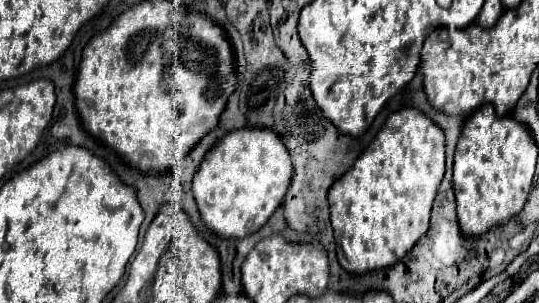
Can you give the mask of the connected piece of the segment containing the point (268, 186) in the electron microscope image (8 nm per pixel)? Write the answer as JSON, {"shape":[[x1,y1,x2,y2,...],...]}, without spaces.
{"shape":[[240,128,226,134,202,160,192,192,202,222,222,238,244,238,260,230,282,204,292,178,284,142,268,128]]}

